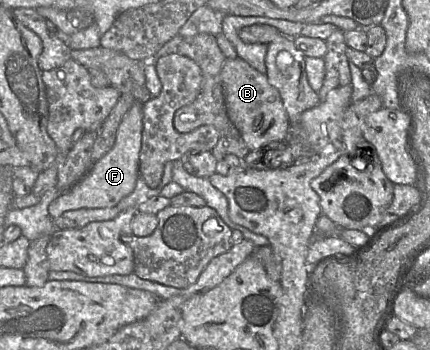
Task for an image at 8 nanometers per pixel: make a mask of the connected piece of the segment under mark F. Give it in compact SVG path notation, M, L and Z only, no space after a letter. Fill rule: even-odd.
M135 103L124 115L116 140L109 152L93 164L88 174L71 189L56 197L48 206L49 215L55 219L70 210L82 208L110 208L117 205L135 188L139 175L139 156L142 144L143 105Z

